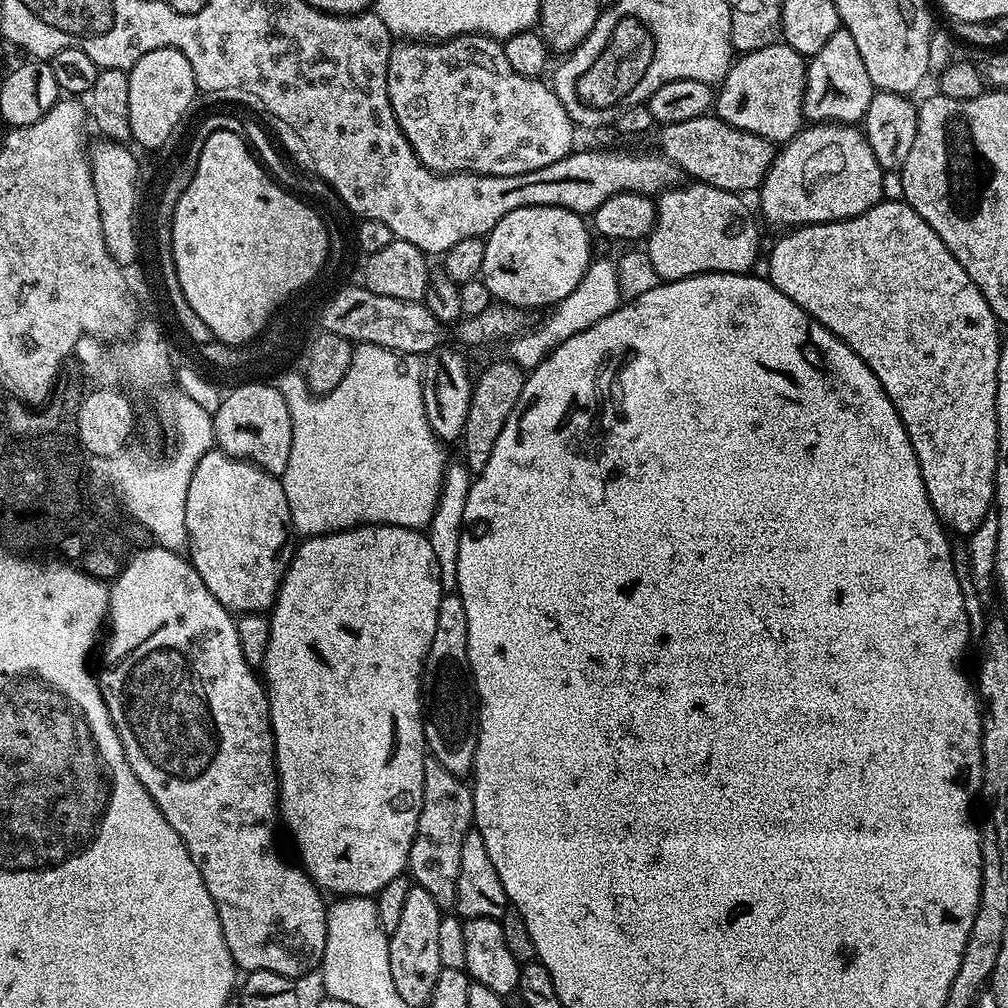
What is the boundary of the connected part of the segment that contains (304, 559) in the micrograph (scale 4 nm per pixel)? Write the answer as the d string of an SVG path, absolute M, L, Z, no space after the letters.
M366 524L301 539L295 545L280 589L276 591L276 603L270 609L270 646L266 646L262 680L268 693L268 713L272 719L272 737L276 747L278 816L296 843L299 863L317 888L325 893L336 892L337 897L372 898L382 890L382 886L386 886L386 882L390 882L390 878L398 878L408 867L410 846L416 837L422 810L422 770L426 759L422 711L424 659L434 638L441 595L440 567L427 535L414 528L393 524Z

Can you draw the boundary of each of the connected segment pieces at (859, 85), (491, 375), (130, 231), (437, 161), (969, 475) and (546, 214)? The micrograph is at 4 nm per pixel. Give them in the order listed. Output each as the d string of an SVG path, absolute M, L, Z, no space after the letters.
M843 26L836 28L826 41L826 46L822 46L818 54L810 57L806 67L808 73L804 87L805 117L812 122L859 125L870 106L874 89L850 30Z
M507 358L494 361L481 376L475 377L470 398L470 414L466 414L462 437L463 463L469 472L478 474L486 466L486 462L490 462L490 454L494 454L494 442L498 442L498 434L502 434L502 426L506 426L506 418L510 418L510 410L514 410L522 394L525 379L525 369L519 368L514 361Z
M96 138L88 148L88 161L94 178L94 194L98 194L98 214L102 222L102 238L110 258L121 266L136 264L141 241L136 240L136 179L140 176L140 164L134 153L123 143Z
M469 34L439 42L393 43L388 93L402 134L431 172L522 174L529 168L550 166L574 151L578 128L566 114L566 106L543 79L518 74L506 58L503 43L491 36Z
M884 198L873 208L857 217L850 217L849 220L830 221L827 224L806 224L804 227L793 227L785 231L784 237L772 248L768 256L767 279L786 298L790 298L806 314L813 316L822 326L829 328L835 336L882 382L890 402L894 402L894 410L898 410L898 418L902 418L902 426L910 438L910 446L914 446L914 454L918 458L918 466L922 470L922 482L926 486L926 494L934 506L936 516L949 533L964 532L970 534L986 518L988 512L993 511L994 497L996 495L996 454L998 452L998 422L996 421L996 383L998 382L998 358L1000 357L1001 325L998 323L995 314L990 310L984 295L974 286L970 274L962 270L958 258L946 250L942 238L930 230L930 226L920 217L916 211L903 199L889 200Z
M554 206L514 210L484 240L482 279L493 301L525 310L551 309L582 282L582 274L594 259L592 240L593 233L581 213Z

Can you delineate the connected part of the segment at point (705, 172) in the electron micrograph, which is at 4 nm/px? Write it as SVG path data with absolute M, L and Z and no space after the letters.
M715 114L690 118L690 122L666 124L659 131L660 145L658 145L658 151L660 155L666 157L672 164L677 164L685 177L737 194L755 193L760 188L767 176L768 167L772 164L778 151L777 145L766 139L765 136L759 136L746 130L738 130L732 124L722 122L720 117Z

